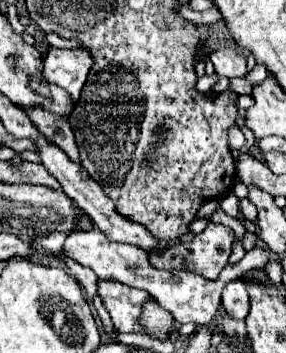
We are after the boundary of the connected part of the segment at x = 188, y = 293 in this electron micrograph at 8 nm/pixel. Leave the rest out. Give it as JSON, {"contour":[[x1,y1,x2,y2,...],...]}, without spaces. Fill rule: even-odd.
{"contour":[[92,228,88,232,72,232,64,242,64,254,68,258,72,258,74,262,92,268,98,278,114,278,114,280,118,280,126,286,146,290,150,296,154,296,158,300,158,304,162,304,168,312,172,312,172,316,178,324,194,322,198,326,206,326,214,320,214,316,218,312,218,306,220,306,222,288,232,278,238,278,238,276,242,276,242,272,246,272,246,266,242,266,242,262,232,264,232,266,228,264,222,270,220,278,214,282,214,280,206,280,206,278,202,278,198,274,192,274,192,272,156,270,156,268,150,268,146,250,136,248,132,244,110,242,98,228]]}

